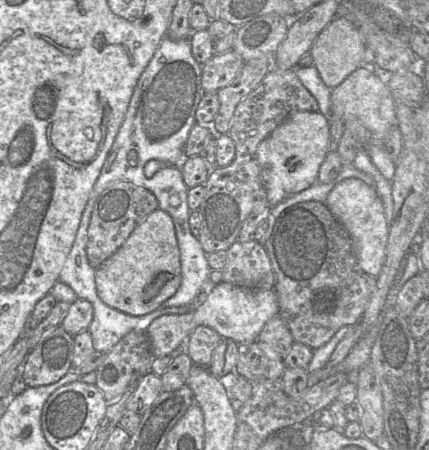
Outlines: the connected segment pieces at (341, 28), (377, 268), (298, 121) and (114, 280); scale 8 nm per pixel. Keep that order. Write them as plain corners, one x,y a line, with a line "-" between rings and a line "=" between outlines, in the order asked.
336,16
324,28
315,42
309,54
313,58
322,81
330,89
339,86
351,73
362,66
362,58
366,48
366,40
358,27
349,19
343,16
=
349,178
330,191
326,205
349,233
358,265
365,273
377,278
385,261
389,223
376,189
359,179
=
320,112
292,113
258,146
257,159
268,204
275,206
309,188
317,181
321,164
329,152
330,124
=
156,209
130,234
124,244
95,269
99,298
107,306
132,316
151,313
172,297
181,282
180,254
171,216

